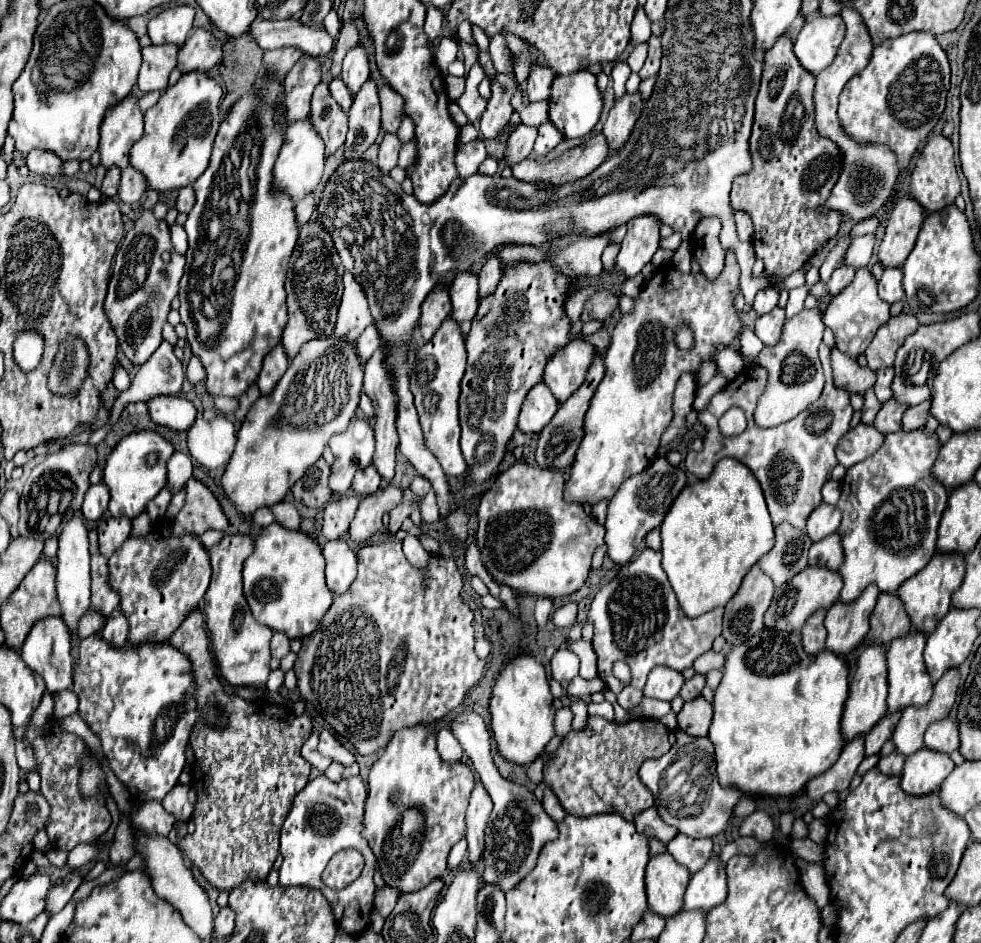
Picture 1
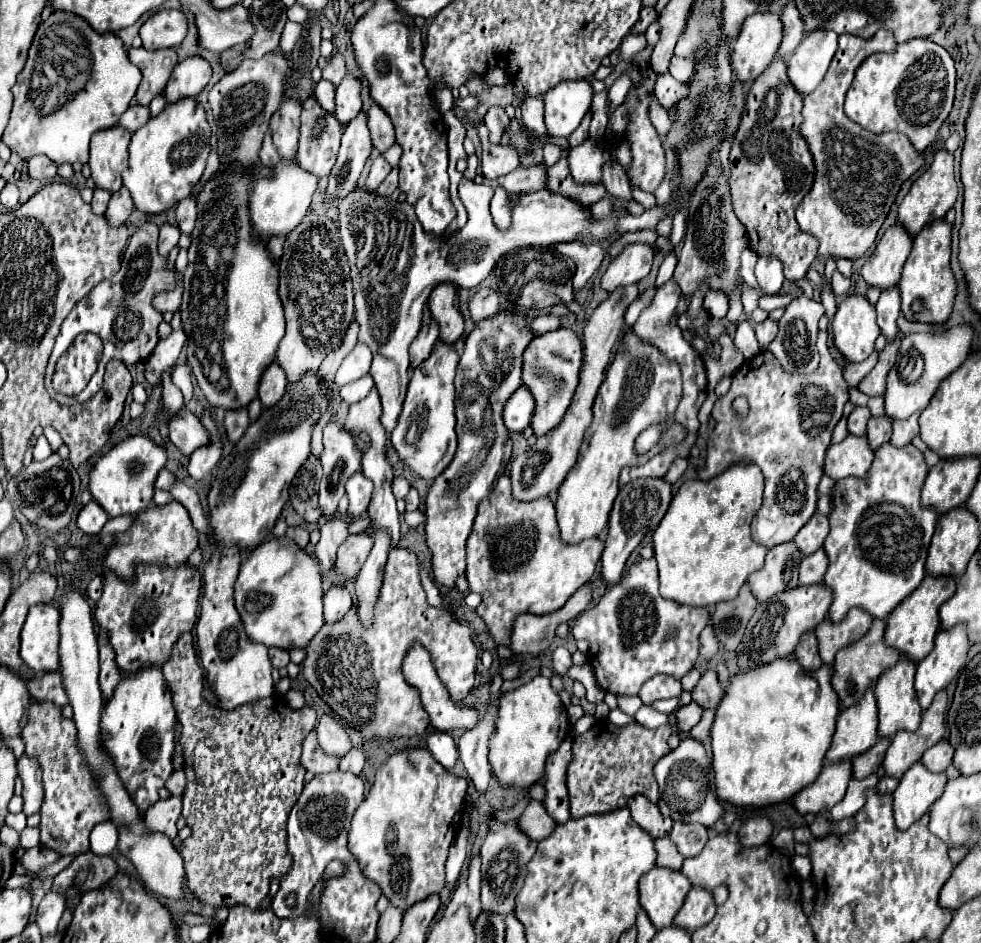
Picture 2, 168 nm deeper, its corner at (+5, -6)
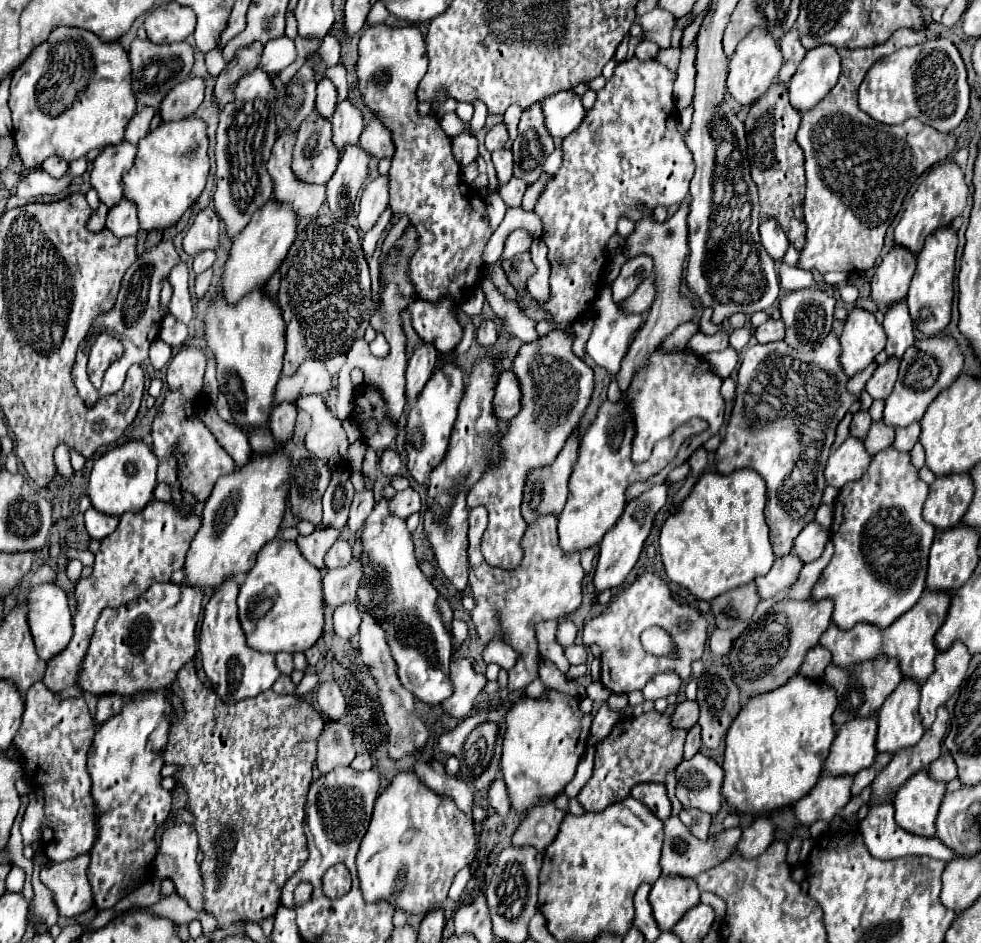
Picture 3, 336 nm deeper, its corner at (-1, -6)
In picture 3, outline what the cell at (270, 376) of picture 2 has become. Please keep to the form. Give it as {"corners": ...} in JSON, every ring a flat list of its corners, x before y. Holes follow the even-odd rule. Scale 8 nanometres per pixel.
{"corners":[[283,401,281,405,273,407,271,419,269,419,269,429,271,429,277,443,285,443,293,435,295,415,297,415,297,409,293,403]]}

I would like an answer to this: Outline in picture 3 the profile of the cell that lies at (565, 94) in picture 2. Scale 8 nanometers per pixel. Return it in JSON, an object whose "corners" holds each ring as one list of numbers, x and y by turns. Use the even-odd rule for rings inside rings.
{"corners":[[559,91,543,101,545,125,553,137,565,139,573,133,585,119,585,109,581,97,573,91]]}

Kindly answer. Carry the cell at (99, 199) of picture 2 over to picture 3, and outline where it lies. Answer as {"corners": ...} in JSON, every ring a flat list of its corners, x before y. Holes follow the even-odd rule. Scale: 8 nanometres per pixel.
{"corners":[[101,203,89,217,89,231,101,231,105,227,105,219,107,219,107,211,109,207,105,203]]}

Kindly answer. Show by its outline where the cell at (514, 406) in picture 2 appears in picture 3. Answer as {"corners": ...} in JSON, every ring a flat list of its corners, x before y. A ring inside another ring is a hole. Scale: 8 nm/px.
{"corners":[[501,371,495,389,495,413,499,419,509,421,521,411,521,385,513,371]]}

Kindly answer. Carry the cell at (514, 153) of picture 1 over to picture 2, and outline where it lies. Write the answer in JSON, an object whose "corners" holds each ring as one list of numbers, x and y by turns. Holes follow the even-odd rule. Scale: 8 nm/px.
{"corners":[[483,122,476,124,480,137,483,155,481,155,481,171,487,179,497,179,501,175,511,173,519,167,519,153,509,145,493,145,488,140,488,129]]}

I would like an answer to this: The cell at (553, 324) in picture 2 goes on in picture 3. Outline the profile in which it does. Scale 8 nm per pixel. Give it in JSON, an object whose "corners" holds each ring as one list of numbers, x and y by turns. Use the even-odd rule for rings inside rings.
{"corners":[[483,279,483,293,485,293,489,305,493,307,495,315,505,321,505,329,511,335,519,337,525,343,527,341,535,341,539,337,537,329,535,329,537,321,533,321,527,315,523,315,523,311,517,307,517,301,505,303,501,297,497,297,497,289,491,285,489,279]]}

